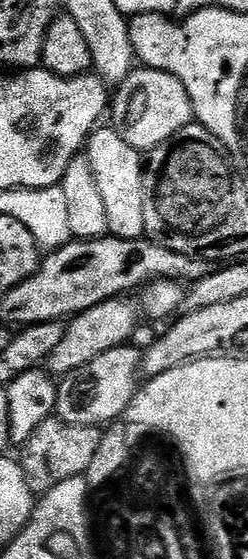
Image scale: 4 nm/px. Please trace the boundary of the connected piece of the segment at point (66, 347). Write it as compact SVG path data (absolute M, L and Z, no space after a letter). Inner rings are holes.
M126 296L112 297L105 303L97 303L97 307L89 307L83 313L76 313L70 318L63 330L63 338L57 351L47 362L46 368L52 374L62 375L69 371L77 371L77 367L85 367L85 363L97 359L104 351L113 351L113 347L121 347L132 340L135 328L139 325L140 310ZM136 309L136 310L135 310Z

